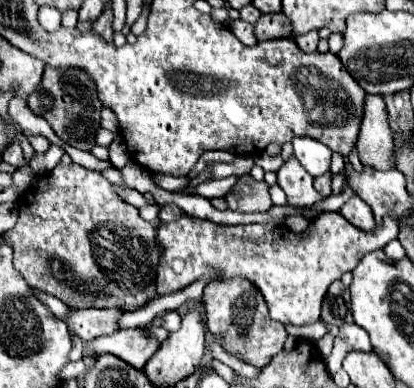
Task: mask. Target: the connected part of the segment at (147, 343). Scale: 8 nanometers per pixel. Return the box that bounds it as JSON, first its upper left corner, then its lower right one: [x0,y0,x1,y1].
[88,328,160,370]

